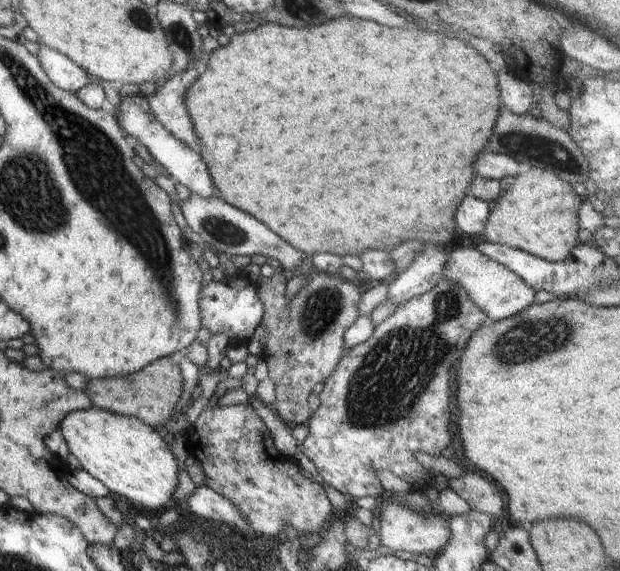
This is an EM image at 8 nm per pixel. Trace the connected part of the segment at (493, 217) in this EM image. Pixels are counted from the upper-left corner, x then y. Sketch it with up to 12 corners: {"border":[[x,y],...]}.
{"border":[[530,168],[480,237],[558,263],[580,243],[584,197]]}

